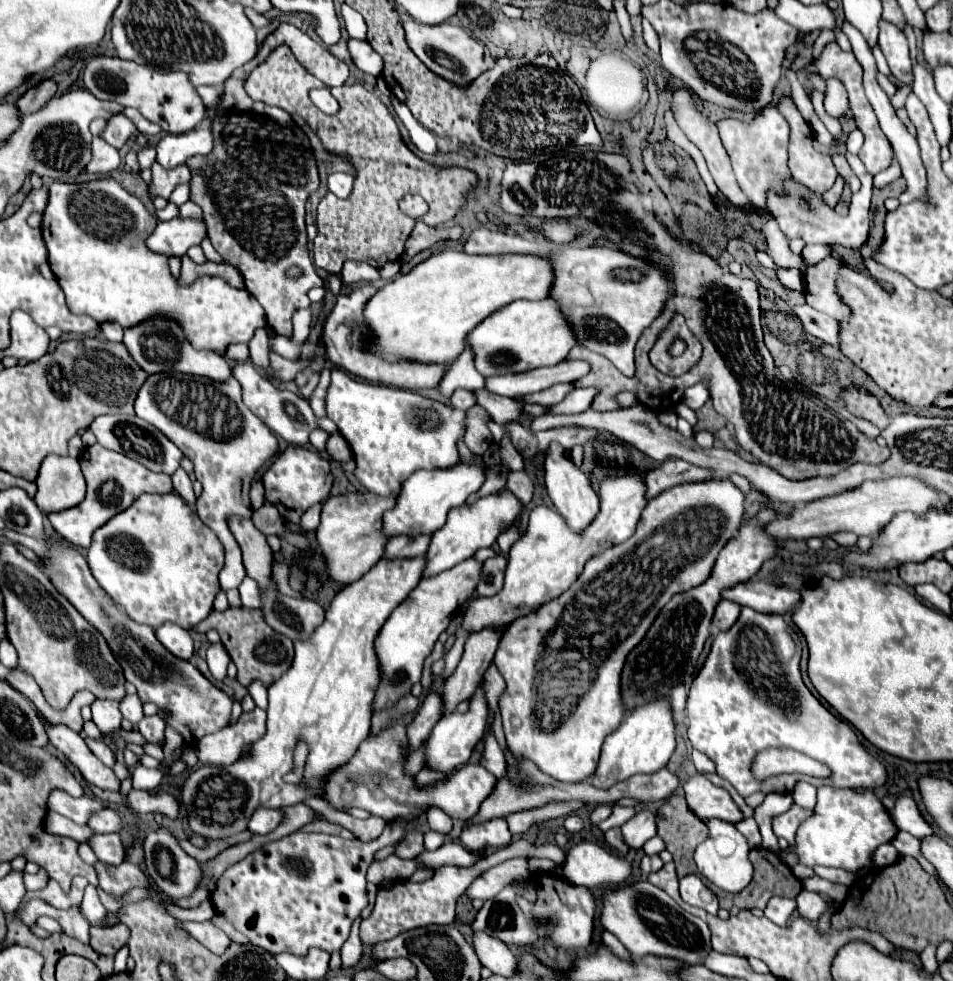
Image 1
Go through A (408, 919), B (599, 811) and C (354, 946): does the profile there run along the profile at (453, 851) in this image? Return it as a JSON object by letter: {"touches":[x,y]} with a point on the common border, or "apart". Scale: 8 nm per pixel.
{"A":{"touches":[460,865]},"B":"apart","C":"apart"}

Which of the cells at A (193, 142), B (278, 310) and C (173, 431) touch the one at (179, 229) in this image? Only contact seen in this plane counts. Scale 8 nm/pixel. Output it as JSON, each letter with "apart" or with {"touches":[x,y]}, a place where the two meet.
{"A":"apart","B":{"touches":[206,226]},"C":"apart"}

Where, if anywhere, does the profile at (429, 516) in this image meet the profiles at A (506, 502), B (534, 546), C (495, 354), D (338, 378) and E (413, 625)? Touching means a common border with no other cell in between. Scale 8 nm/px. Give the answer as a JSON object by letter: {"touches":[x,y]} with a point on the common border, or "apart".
{"A":{"touches":[447,516]},"B":"apart","C":"apart","D":{"touches":[428,469]},"E":"apart"}

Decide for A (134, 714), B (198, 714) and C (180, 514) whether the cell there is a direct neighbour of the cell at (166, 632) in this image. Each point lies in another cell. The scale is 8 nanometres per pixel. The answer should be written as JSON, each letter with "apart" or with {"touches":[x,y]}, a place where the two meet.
{"A":"apart","B":{"touches":[167,649]},"C":{"touches":[174,623]}}

